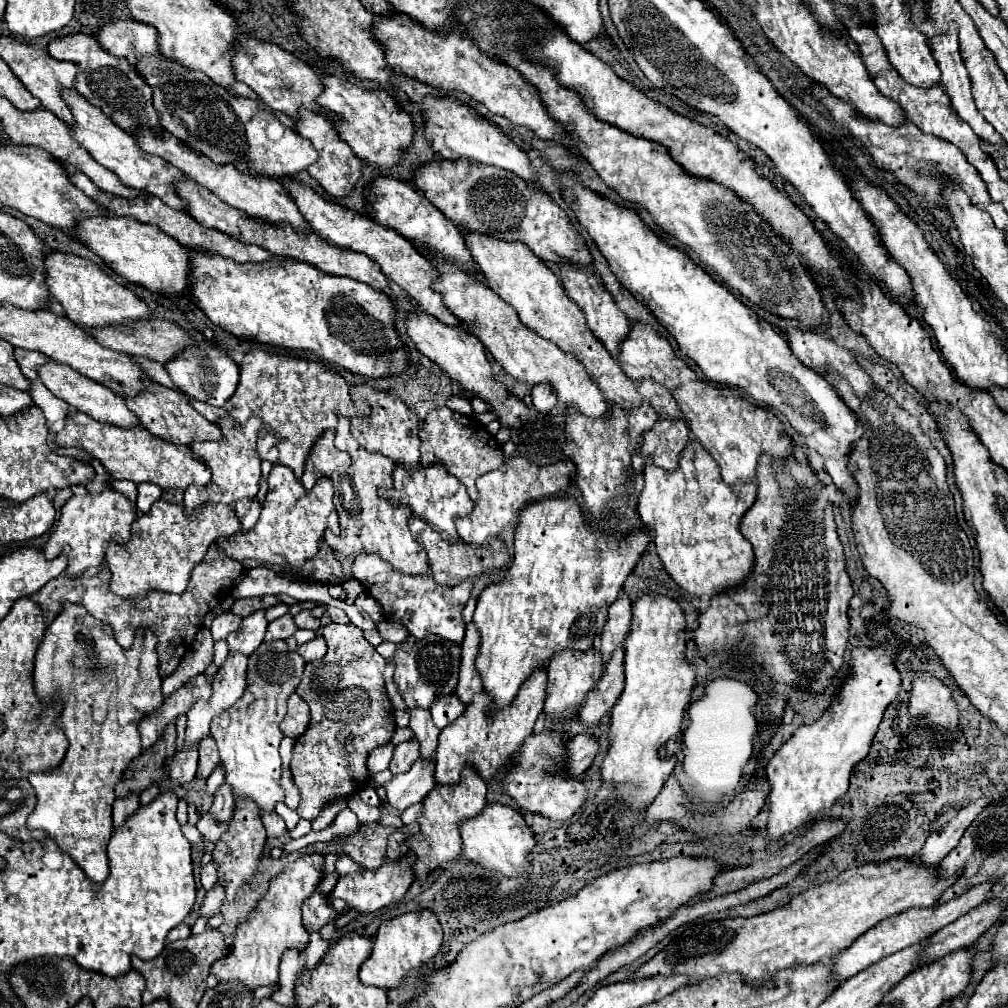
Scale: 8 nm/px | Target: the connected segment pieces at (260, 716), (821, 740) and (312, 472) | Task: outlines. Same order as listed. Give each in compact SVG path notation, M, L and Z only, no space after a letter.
M283 640L273 644L263 642L253 656L249 656L249 680L241 700L225 714L213 720L211 736L219 748L219 766L225 772L225 784L231 786L235 798L253 800L259 812L273 812L277 802L285 800L281 780L281 756L279 742L283 734L279 730L281 720L287 714L287 698L295 692L305 660L287 650Z
M889 640L877 646L853 648L851 676L843 684L841 694L815 724L801 726L769 760L765 766L771 786L767 796L771 806L767 820L769 842L827 816L833 804L847 792L853 766L867 756L885 708L901 690L901 676L893 666L895 652L901 646L903 644L897 640Z
M325 430L325 436L317 440L317 448L313 448L313 456L309 456L309 464L305 464L305 476L301 478L301 484L305 490L311 490L315 482L323 476L331 476L339 466L351 462L345 452L339 452L333 444L335 432Z

